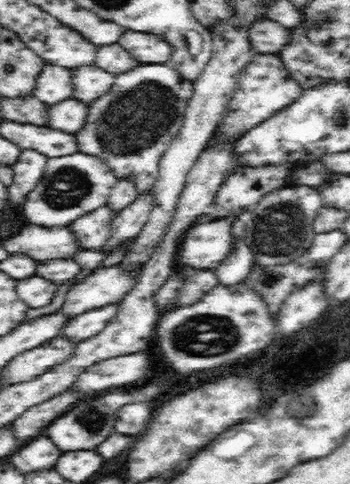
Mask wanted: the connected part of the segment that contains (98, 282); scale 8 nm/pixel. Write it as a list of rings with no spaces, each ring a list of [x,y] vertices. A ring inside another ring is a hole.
[[[124,262],[100,264],[66,293],[58,311],[76,316],[85,310],[120,302],[137,286],[144,266],[144,263],[132,263],[126,267]]]

